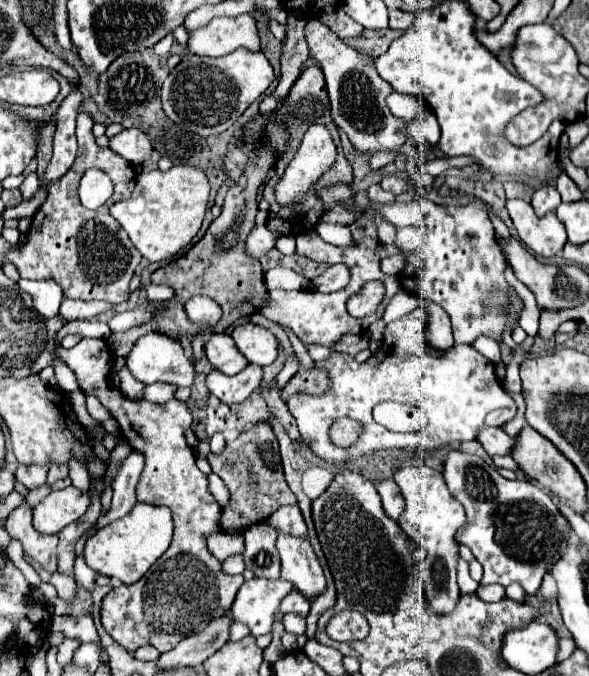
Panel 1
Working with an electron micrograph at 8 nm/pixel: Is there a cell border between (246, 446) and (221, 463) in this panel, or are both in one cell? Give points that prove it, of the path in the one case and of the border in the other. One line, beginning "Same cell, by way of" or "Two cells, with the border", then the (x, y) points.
Same cell, by way of (234, 456)

